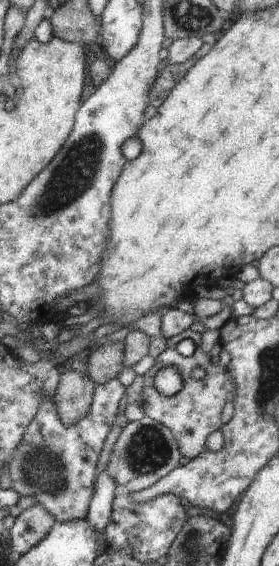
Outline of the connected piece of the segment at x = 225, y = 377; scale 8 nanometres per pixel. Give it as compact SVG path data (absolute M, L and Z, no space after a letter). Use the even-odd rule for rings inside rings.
M191 329L173 336L167 340L167 347L160 356L154 360L153 367L142 376L142 403L145 416L153 418L156 422L166 425L176 439L181 456L186 456L190 460L206 452L206 438L212 432L220 430L223 425L220 420L221 412L226 402L234 398L234 385L229 372L225 367L220 365L216 359L211 359L200 348L201 334ZM184 338L190 338L195 343L195 351L189 357L183 357L176 351L176 345ZM200 366L204 368L205 376L196 380L192 377L192 370ZM164 367L176 367L181 372L183 387L178 394L171 397L162 396L153 385L153 376Z

